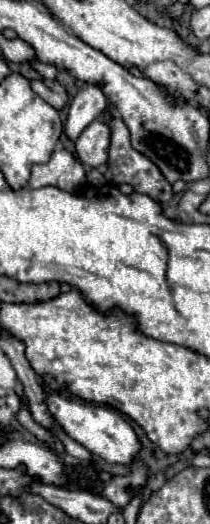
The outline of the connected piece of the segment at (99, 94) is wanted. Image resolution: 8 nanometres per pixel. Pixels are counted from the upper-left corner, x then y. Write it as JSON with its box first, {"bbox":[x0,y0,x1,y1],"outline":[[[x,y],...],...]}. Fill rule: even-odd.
{"bbox":[65,84,109,140],"outline":[[[85,84],[81,88],[71,106],[69,106],[69,116],[65,124],[65,134],[71,140],[77,140],[77,136],[109,106],[109,98],[103,92],[103,84]]]}

